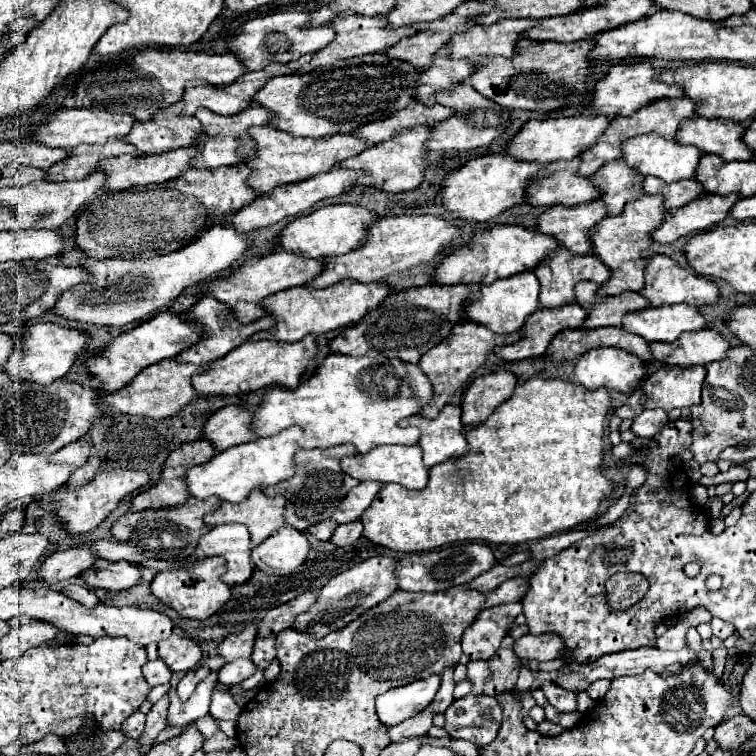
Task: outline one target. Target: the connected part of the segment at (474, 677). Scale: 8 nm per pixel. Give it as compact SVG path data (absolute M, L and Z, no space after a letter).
M470 660L468 662L468 682L472 684L472 694L482 694L482 686L490 680L492 672L488 668L488 662L486 660Z

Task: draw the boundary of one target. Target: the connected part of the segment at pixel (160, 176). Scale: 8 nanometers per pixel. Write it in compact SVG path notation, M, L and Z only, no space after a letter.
M186 146L186 148L178 148L164 154L152 154L152 156L118 156L118 158L108 158L100 162L100 170L106 172L108 176L106 188L110 190L124 190L140 184L162 184L162 182L180 178L186 170L190 170L196 154L198 154L196 146Z

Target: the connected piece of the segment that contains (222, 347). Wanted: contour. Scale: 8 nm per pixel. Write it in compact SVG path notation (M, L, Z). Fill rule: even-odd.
M204 296L198 304L192 306L192 310L186 314L188 320L198 320L204 324L204 338L200 338L200 342L192 348L192 350L186 350L184 354L178 354L180 362L190 362L190 364L196 364L196 366L206 366L218 358L224 358L232 348L240 346L242 342L246 342L252 334L260 332L260 330L270 330L274 324L276 324L276 318L274 316L266 316L266 318L260 318L252 324L240 324L232 312L230 306L218 302L216 298L212 296Z

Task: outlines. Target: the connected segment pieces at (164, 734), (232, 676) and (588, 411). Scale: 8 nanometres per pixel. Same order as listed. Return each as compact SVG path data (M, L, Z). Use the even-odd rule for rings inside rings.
M190 722L190 724L186 724L186 726L168 726L166 724L166 728L158 734L158 738L156 738L156 744L160 744L160 742L166 742L166 740L170 740L170 738L174 738L174 736L178 736L178 734L182 734L186 728L190 728L190 726L194 726L196 722Z
M238 658L238 660L232 660L232 662L226 662L218 676L220 676L220 682L222 684L240 684L242 680L246 680L248 676L252 676L256 672L256 666L250 658Z
M532 378L516 388L516 394L480 426L466 426L468 452L456 460L432 466L424 490L408 490L400 484L386 484L376 502L364 512L364 536L374 544L398 552L426 552L442 544L484 540L494 544L522 544L550 534L564 532L582 522L594 520L600 504L614 490L604 472L604 420L612 396L606 388L594 392L580 384L562 380Z

